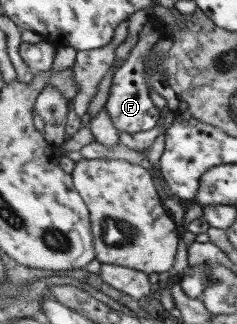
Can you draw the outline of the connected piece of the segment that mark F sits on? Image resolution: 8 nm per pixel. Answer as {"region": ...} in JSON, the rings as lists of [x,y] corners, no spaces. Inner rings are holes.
{"region":[[[145,22],[138,33],[138,42],[128,53],[126,60],[115,71],[108,99],[104,107],[111,118],[113,125],[118,131],[125,133],[144,132],[157,127],[164,117],[164,111],[157,108],[151,101],[150,91],[146,86],[144,76],[144,57],[152,49],[152,45],[163,36],[162,30],[158,29],[153,22]]]}

